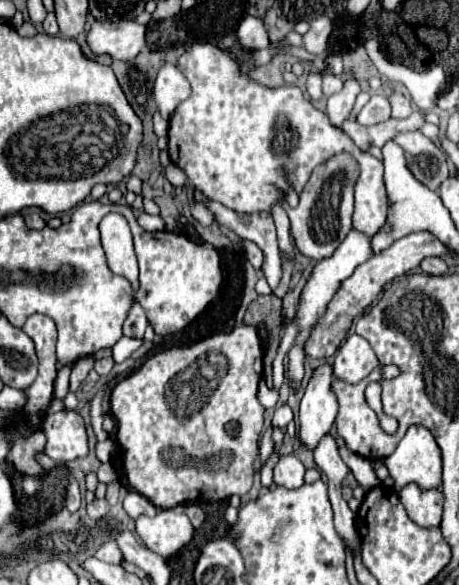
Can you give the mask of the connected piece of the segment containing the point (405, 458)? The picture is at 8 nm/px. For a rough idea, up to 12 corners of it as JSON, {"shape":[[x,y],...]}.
{"shape":[[409,427],[383,463],[395,491],[441,485],[441,455],[433,435]]}

